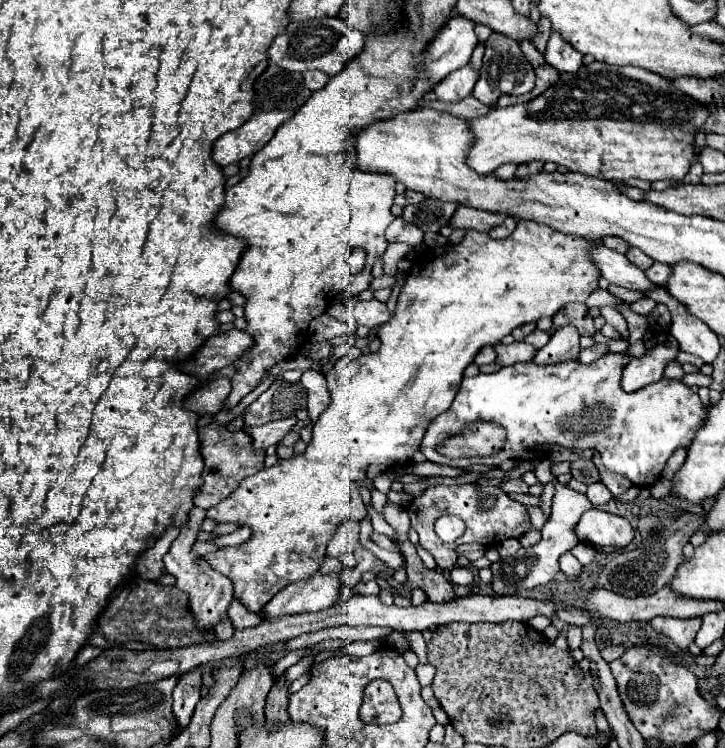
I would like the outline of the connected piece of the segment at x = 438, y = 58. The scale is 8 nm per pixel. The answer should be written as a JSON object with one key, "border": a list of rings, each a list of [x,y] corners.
{"border":[[[453,16],[425,50],[425,68],[433,84],[441,82],[453,70],[465,66],[477,46],[475,22],[465,16]]]}

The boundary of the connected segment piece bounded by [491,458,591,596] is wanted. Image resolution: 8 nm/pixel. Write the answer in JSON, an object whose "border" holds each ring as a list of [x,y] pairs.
{"border":[[[549,458],[543,460],[535,460],[535,475],[539,482],[543,485],[553,483],[555,485],[555,494],[553,496],[553,518],[541,528],[541,542],[519,550],[515,556],[497,560],[491,564],[493,570],[493,590],[495,594],[503,596],[503,594],[513,594],[513,586],[521,586],[521,588],[535,588],[541,584],[547,584],[549,580],[553,580],[553,576],[559,572],[559,556],[565,554],[567,550],[575,548],[579,544],[577,536],[575,536],[575,526],[581,518],[583,512],[587,512],[591,508],[591,502],[585,494],[579,494],[571,488],[563,488],[563,484],[555,480],[551,473],[551,461]]]}

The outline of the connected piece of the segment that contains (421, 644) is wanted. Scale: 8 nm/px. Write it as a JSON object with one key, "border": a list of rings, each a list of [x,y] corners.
{"border":[[[403,632],[407,642],[409,642],[409,648],[419,656],[419,662],[421,664],[427,664],[427,658],[425,658],[425,640],[423,640],[423,634],[421,632]]]}

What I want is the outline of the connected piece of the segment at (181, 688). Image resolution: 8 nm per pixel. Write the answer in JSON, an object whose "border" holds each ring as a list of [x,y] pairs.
{"border":[[[199,666],[195,670],[185,672],[173,690],[173,714],[177,718],[179,732],[191,722],[195,704],[201,698],[201,694],[199,694],[201,684],[203,684],[203,680],[201,680],[201,666]]]}

